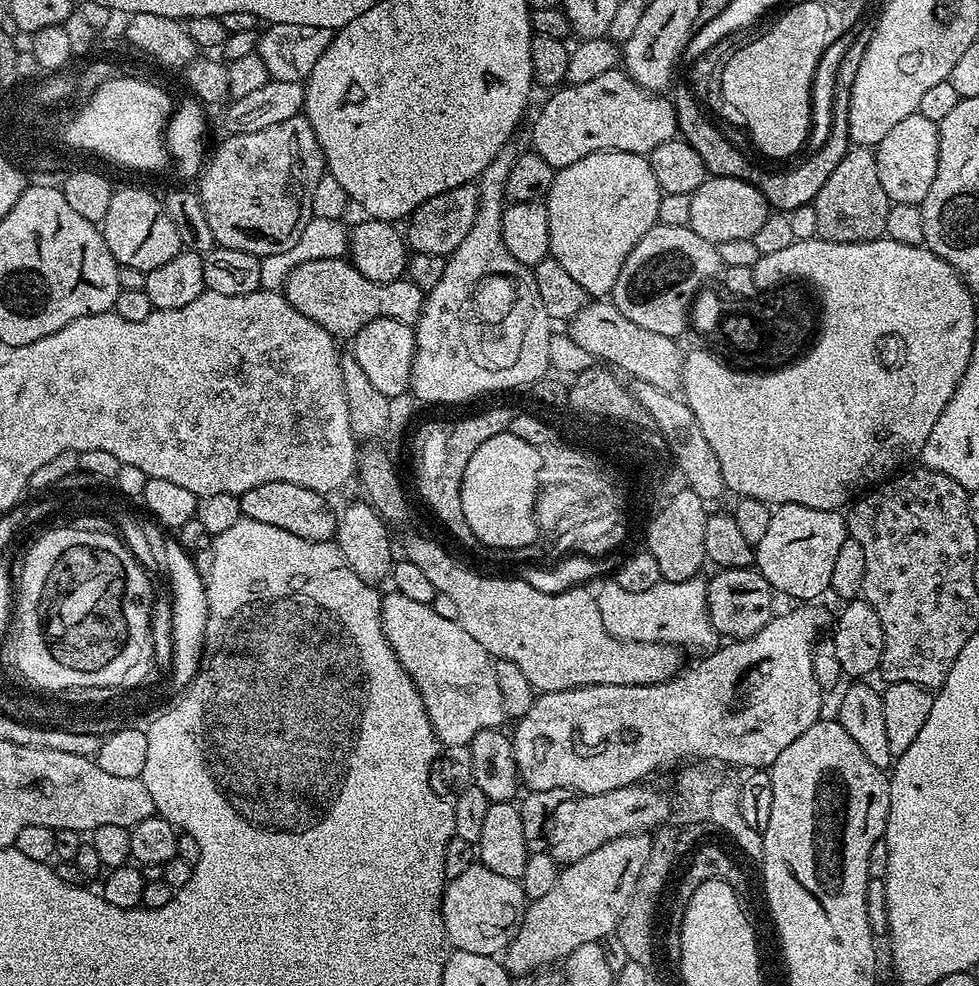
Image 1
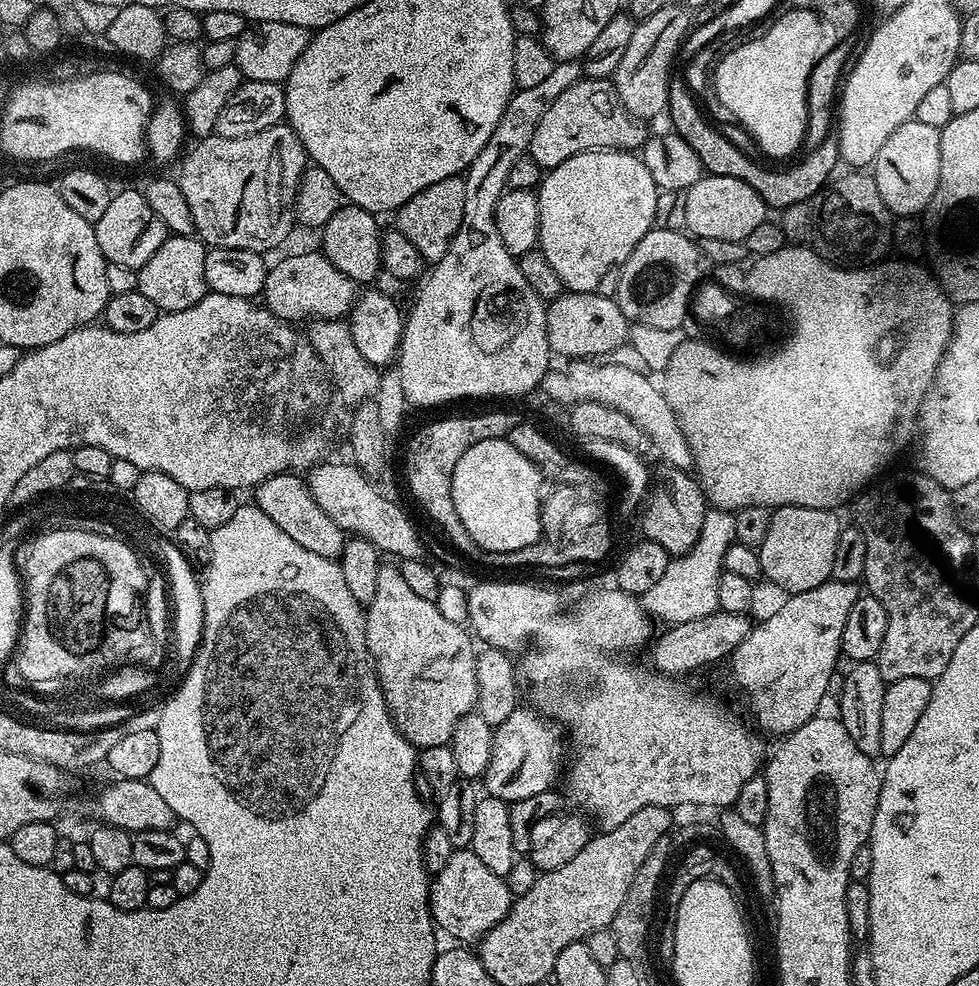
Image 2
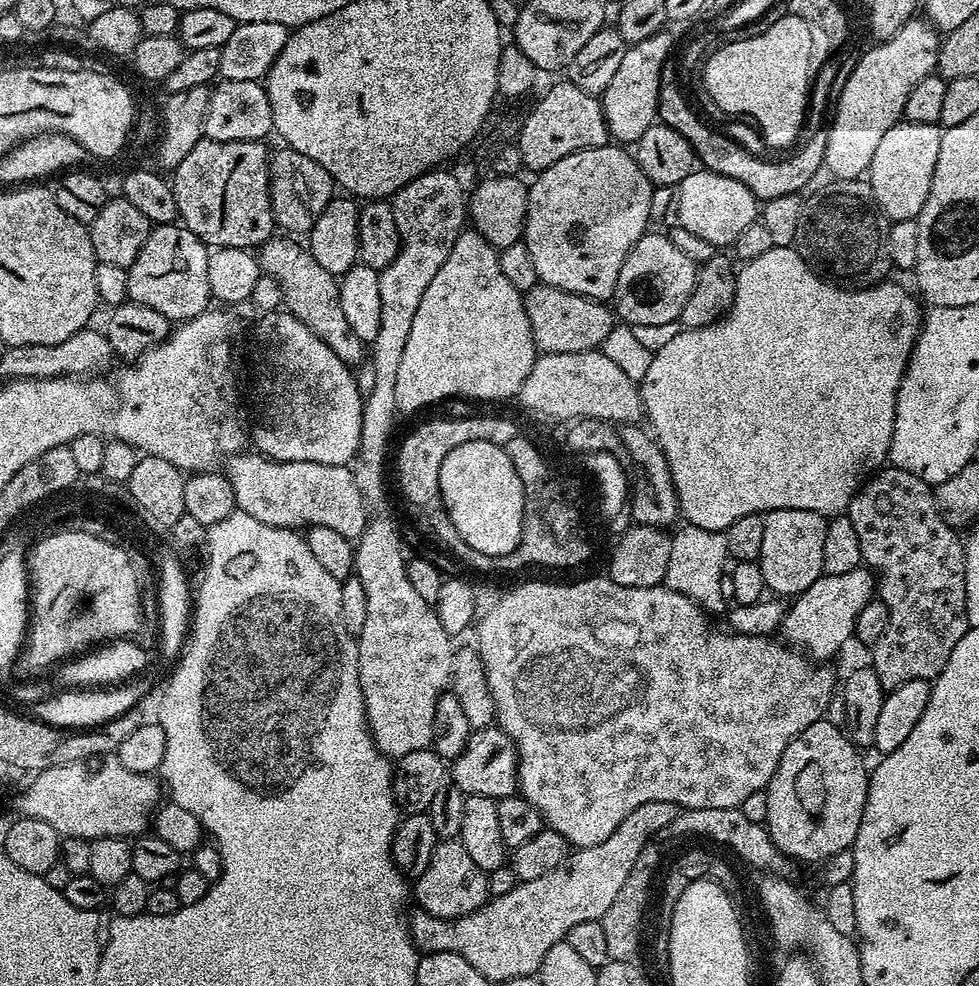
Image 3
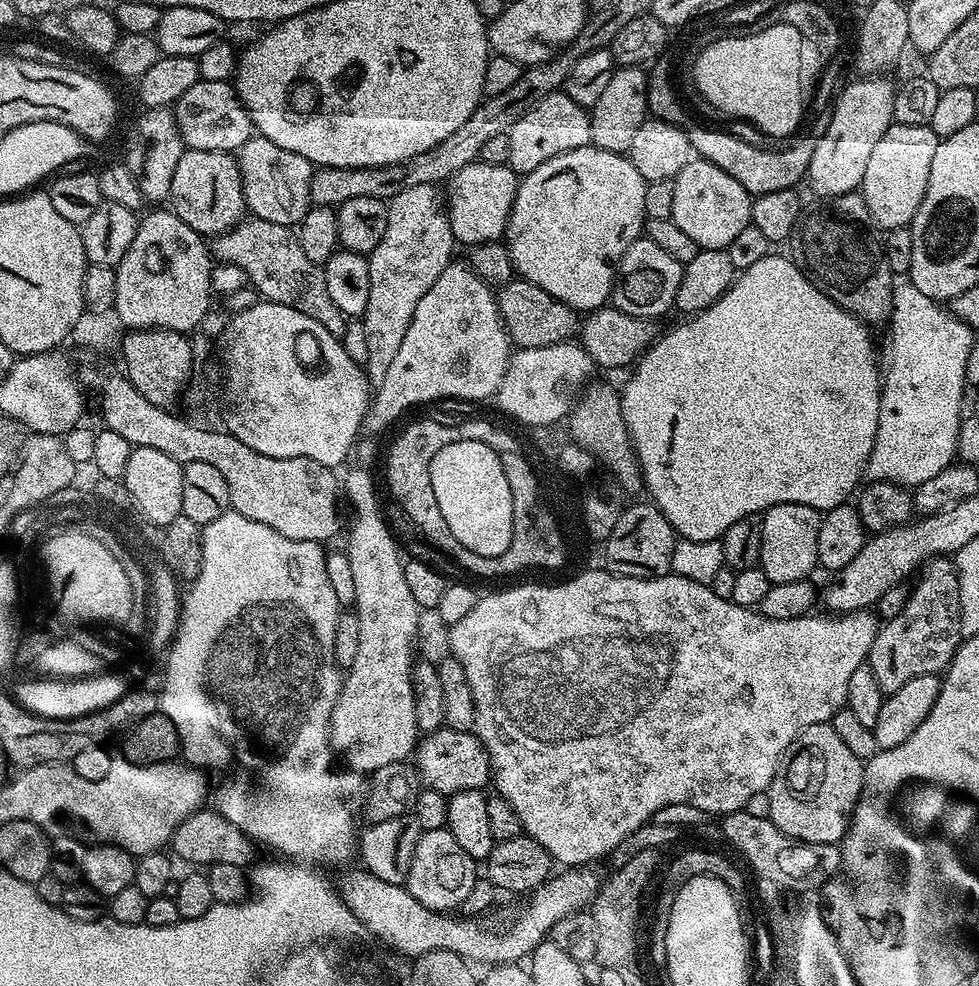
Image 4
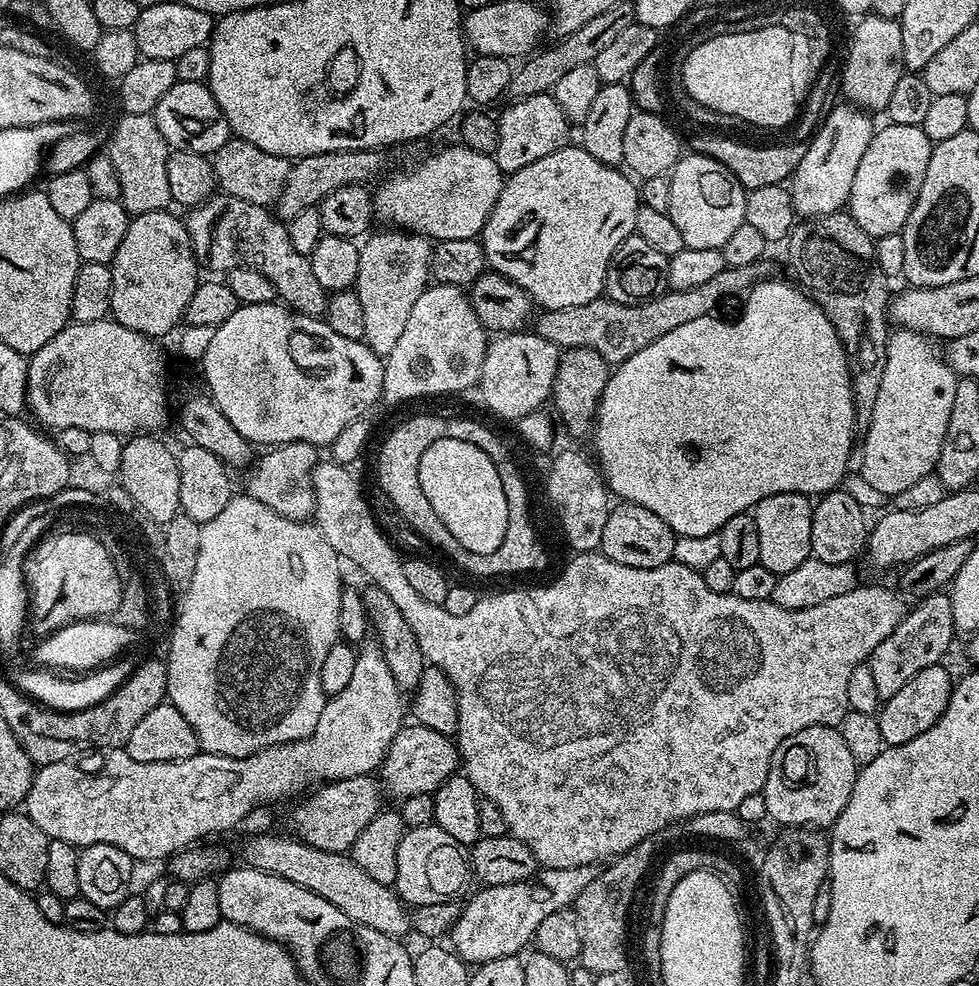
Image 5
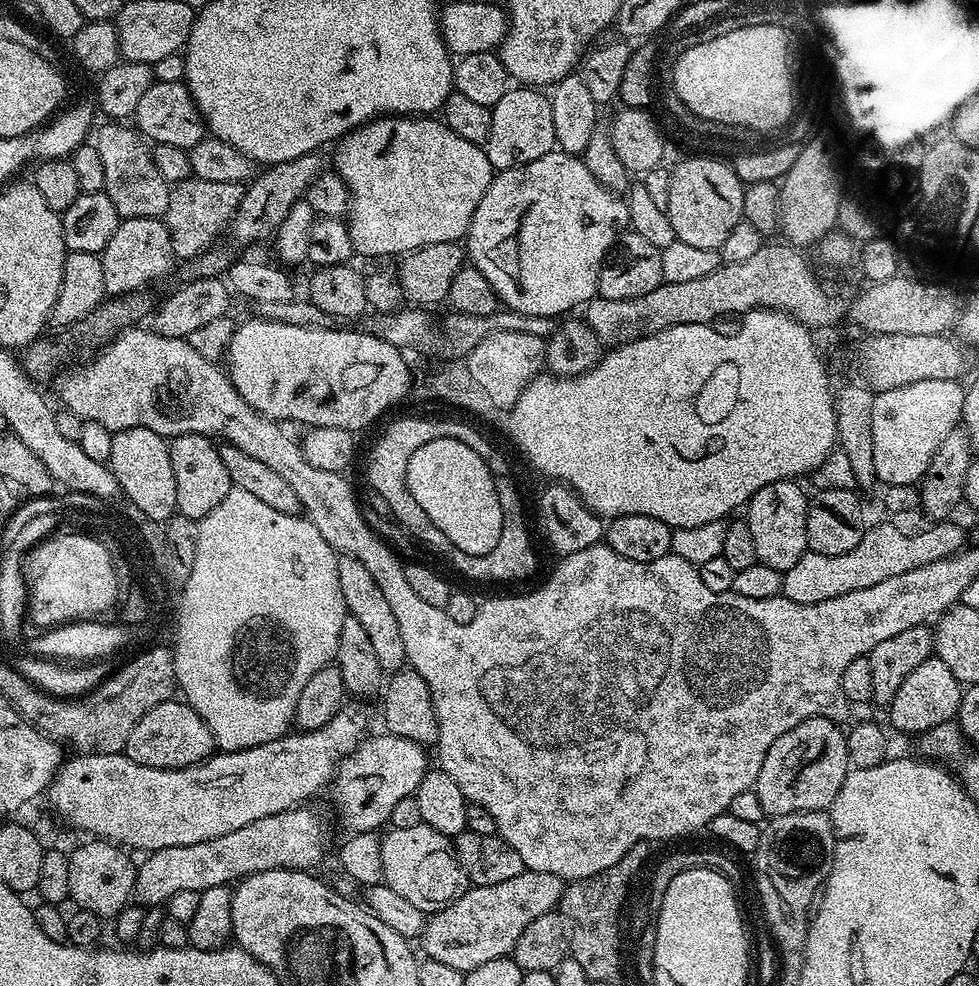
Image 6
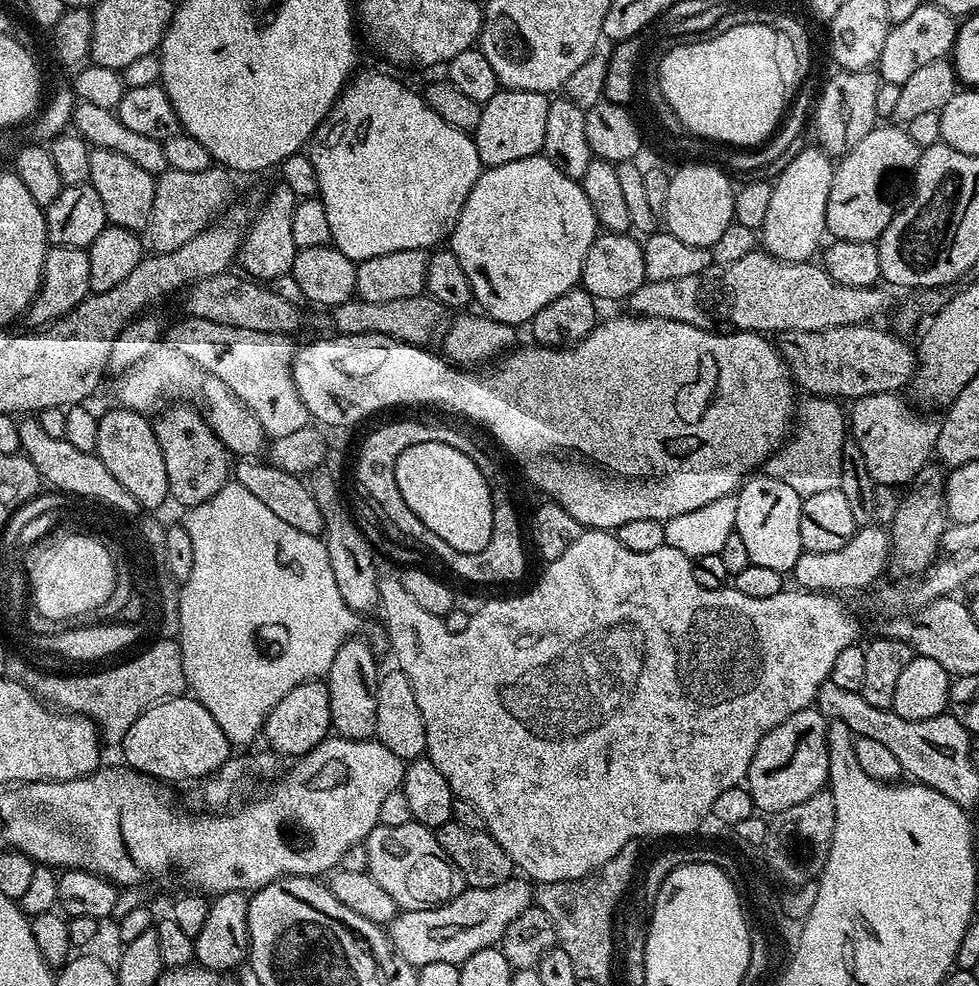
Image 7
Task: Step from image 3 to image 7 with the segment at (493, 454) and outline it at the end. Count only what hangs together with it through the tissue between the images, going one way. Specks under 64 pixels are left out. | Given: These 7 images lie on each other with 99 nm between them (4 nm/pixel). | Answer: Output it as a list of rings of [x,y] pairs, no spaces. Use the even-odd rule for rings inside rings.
[[[421,442],[401,452],[394,478],[406,506],[422,518],[426,530],[434,530],[446,546],[462,552],[480,551],[490,542],[494,496],[486,490],[482,472],[462,450],[443,442]]]

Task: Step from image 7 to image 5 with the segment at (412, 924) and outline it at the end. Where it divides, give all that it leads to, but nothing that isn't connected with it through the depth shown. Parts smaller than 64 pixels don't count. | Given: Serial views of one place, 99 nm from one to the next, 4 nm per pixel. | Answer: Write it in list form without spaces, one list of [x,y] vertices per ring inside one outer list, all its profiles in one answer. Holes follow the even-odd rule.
[[[599,863],[577,868],[544,868],[538,878],[514,882],[510,886],[481,887],[481,892],[477,896],[469,895],[468,904],[466,900],[461,907],[458,922],[454,922],[450,933],[451,947],[461,960],[472,966],[523,953],[533,943],[538,926],[550,914],[572,908],[578,894],[598,878],[601,870]]]

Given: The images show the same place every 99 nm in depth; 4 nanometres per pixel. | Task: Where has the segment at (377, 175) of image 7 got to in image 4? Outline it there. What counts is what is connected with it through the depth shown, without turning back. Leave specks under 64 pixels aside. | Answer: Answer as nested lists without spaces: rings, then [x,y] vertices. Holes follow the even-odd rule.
[[[475,160],[470,166],[462,166],[462,170],[458,170],[458,174],[454,174],[447,180],[446,213],[449,218],[449,224],[452,227],[455,243],[460,246],[462,244],[475,246],[499,241],[504,235],[508,219],[512,213],[517,183],[518,174],[513,168],[509,168],[507,164],[487,164],[481,160]]]

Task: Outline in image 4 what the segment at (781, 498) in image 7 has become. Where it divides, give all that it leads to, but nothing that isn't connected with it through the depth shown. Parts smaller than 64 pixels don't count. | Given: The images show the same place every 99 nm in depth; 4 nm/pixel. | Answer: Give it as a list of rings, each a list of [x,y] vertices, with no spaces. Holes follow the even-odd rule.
[[[786,502],[778,506],[770,506],[760,516],[762,522],[762,554],[760,555],[760,562],[758,567],[766,574],[766,578],[770,578],[773,584],[781,584],[782,582],[798,582],[799,580],[809,579],[813,574],[812,571],[817,571],[818,565],[816,559],[818,558],[818,526],[820,525],[821,513],[817,509],[806,506],[805,504],[795,504],[794,502]]]

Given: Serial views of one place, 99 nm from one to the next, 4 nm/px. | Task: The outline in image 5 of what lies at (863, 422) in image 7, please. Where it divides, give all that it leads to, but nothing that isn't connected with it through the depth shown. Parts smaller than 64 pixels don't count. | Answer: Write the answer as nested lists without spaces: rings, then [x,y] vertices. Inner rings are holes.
[[[897,327],[888,338],[888,357],[886,358],[886,370],[882,370],[882,386],[878,386],[878,398],[874,398],[874,410],[872,417],[868,419],[866,431],[863,433],[862,444],[864,440],[864,457],[860,460],[860,468],[858,474],[862,478],[866,478],[866,482],[870,482],[870,486],[874,486],[886,498],[895,498],[898,494],[902,494],[902,490],[907,490],[909,486],[914,486],[914,482],[918,482],[918,478],[933,475],[936,467],[936,459],[942,450],[942,442],[946,438],[946,430],[950,422],[950,406],[954,406],[954,386],[957,382],[957,375],[948,367],[947,363],[938,353],[932,349],[933,341],[925,336],[922,332],[911,332],[908,328]]]

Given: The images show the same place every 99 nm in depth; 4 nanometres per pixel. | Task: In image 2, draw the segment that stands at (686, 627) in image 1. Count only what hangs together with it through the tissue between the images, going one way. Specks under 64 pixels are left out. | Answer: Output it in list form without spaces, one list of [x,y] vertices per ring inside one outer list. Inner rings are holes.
[[[705,511],[702,530],[698,534],[698,542],[694,542],[694,546],[690,546],[690,550],[686,554],[669,559],[666,570],[662,573],[662,579],[655,586],[650,586],[650,590],[646,590],[642,603],[644,611],[648,613],[649,617],[655,618],[657,621],[659,621],[658,619],[665,620],[665,625],[671,626],[684,624],[694,618],[706,618],[710,613],[717,611],[720,606],[718,602],[718,582],[724,572],[724,554],[735,539],[734,515],[731,511]]]

